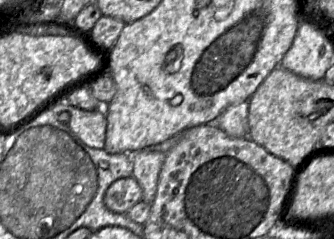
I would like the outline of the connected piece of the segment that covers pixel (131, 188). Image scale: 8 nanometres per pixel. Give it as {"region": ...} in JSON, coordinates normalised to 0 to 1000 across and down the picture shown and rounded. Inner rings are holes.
{"region":[[[398,741],[347,753],[311,816],[311,854],[335,887],[377,895],[425,837],[425,787]]]}

